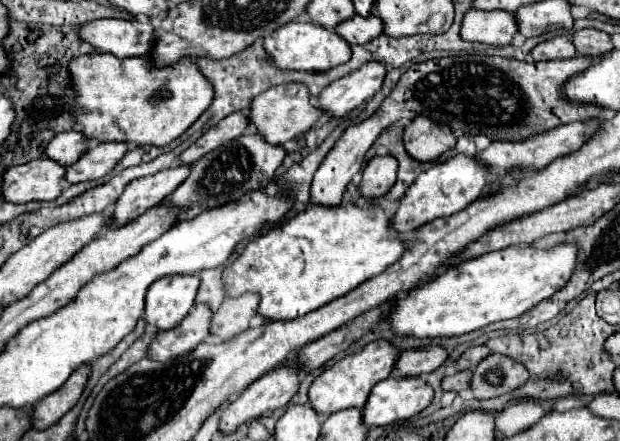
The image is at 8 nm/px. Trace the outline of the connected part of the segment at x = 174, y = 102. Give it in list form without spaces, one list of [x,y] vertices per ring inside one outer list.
[[[92,52],[68,62],[68,78],[74,92],[74,122],[86,138],[98,142],[166,146],[186,132],[212,104],[212,84],[200,76],[194,60],[152,68],[148,56],[120,60]]]

